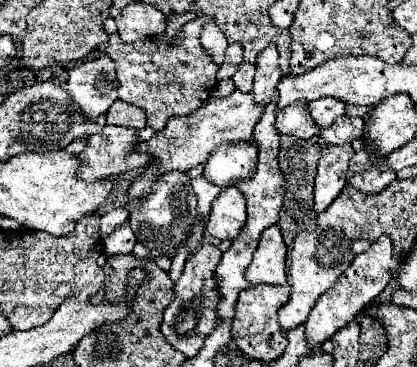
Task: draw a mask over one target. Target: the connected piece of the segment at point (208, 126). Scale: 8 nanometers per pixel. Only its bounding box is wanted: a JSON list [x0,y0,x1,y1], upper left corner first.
[140,89,264,175]

